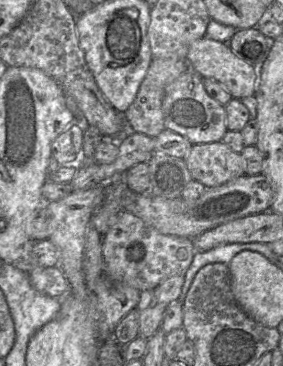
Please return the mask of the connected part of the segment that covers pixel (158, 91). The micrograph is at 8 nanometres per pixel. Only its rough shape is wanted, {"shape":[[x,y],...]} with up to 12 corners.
{"shape":[[151,60],[134,101],[122,114],[132,131],[166,129],[165,89],[186,60]]}

